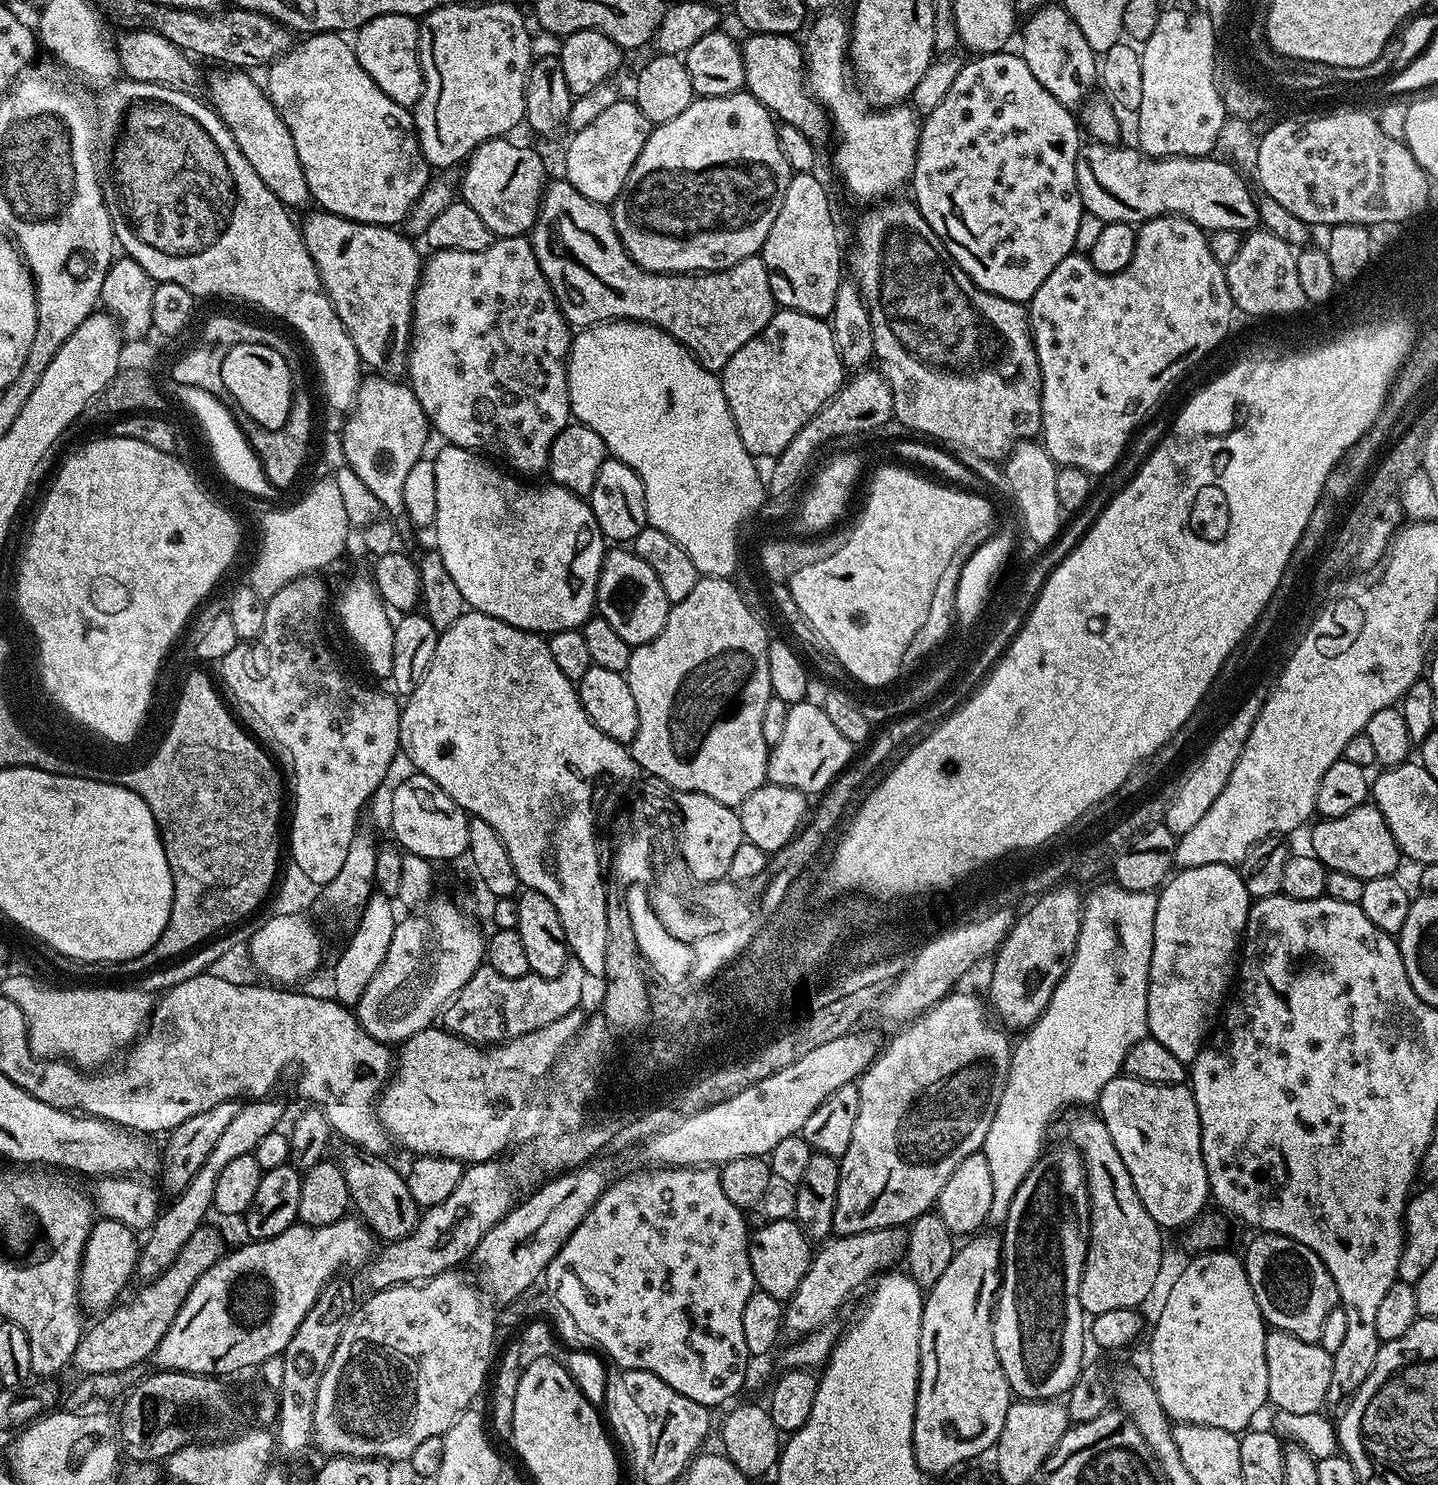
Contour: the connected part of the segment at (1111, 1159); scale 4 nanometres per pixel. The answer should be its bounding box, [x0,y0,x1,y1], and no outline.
[1064,1110,1164,1317]

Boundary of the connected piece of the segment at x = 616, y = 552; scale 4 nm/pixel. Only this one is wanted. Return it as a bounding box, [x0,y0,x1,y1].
[595,546,669,646]

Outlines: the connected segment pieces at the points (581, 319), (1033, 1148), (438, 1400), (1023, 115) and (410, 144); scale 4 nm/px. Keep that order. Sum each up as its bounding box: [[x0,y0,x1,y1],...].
[[530,180,778,373],[982,882,1158,1222],[312,1270,498,1461],[910,51,1085,302],[267,32,430,226]]

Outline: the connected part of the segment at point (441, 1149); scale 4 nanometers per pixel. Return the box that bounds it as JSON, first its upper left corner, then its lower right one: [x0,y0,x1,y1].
[376,1010,586,1165]

